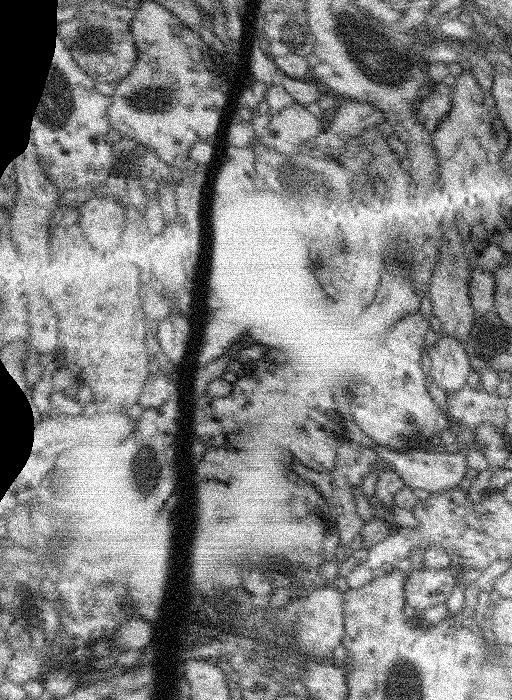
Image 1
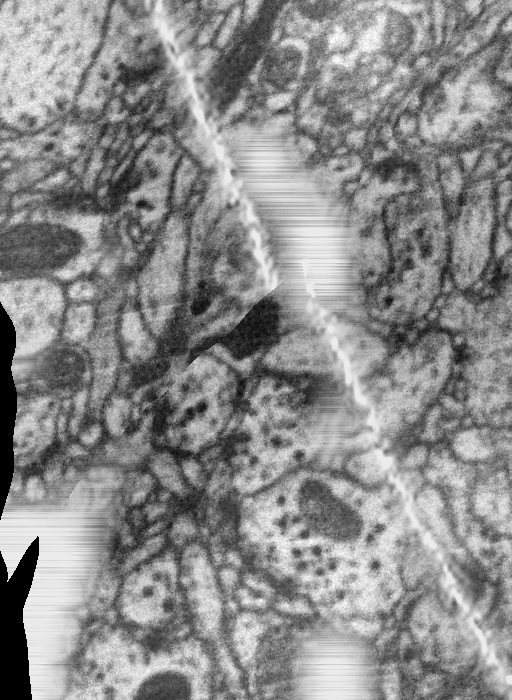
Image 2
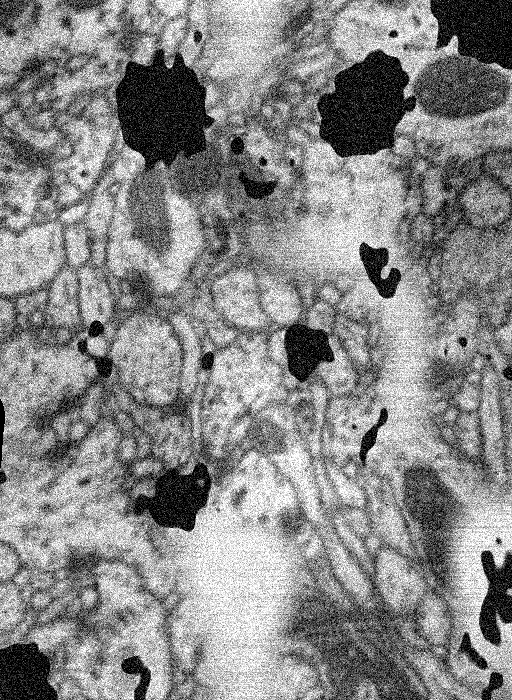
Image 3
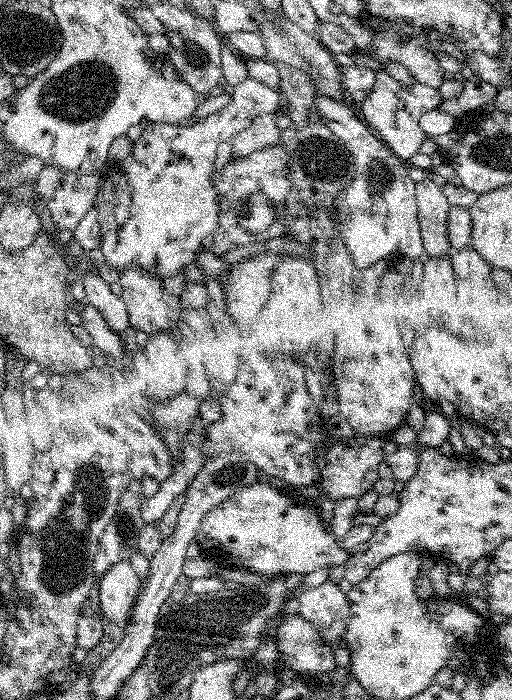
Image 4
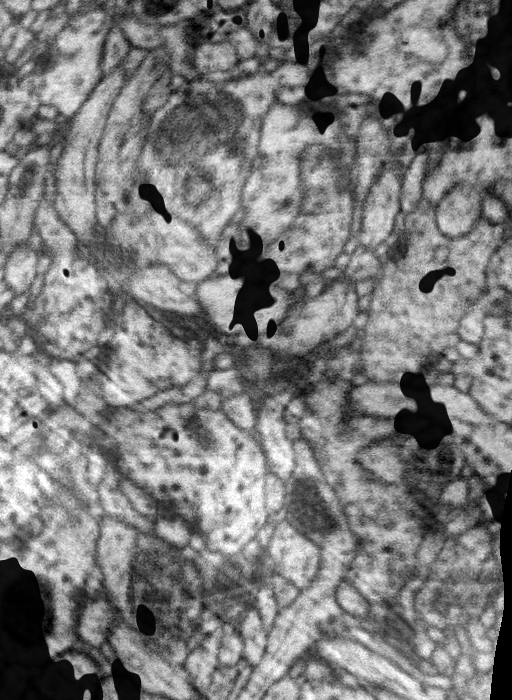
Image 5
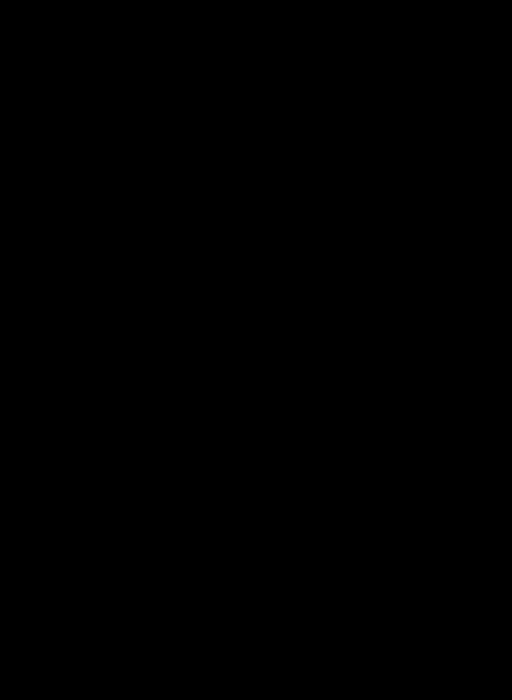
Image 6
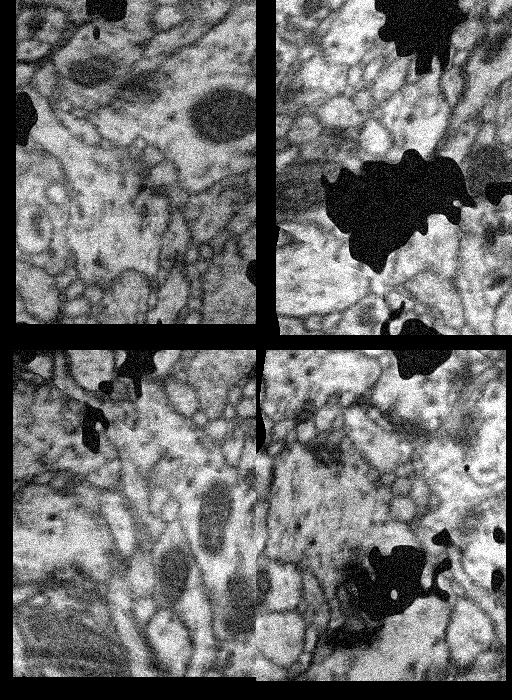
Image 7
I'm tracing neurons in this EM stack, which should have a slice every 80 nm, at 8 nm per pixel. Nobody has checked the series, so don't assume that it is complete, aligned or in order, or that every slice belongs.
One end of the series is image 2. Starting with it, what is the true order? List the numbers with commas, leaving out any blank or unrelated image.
2, 5, 1, 7, 4, 3

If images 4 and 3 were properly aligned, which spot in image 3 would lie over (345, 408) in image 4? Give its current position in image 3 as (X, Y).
(177, 381)

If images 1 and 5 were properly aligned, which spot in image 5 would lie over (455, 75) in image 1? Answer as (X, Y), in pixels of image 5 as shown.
(109, 9)

